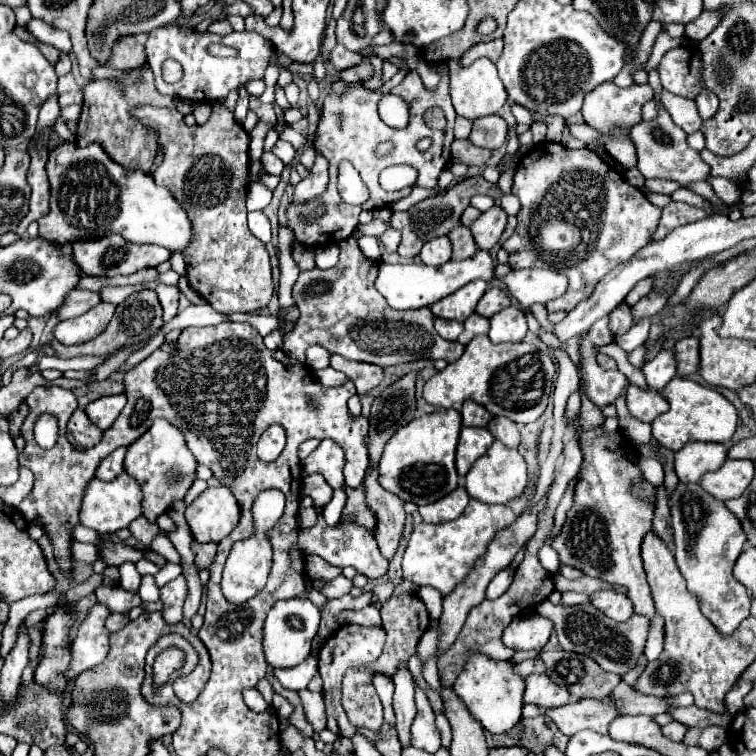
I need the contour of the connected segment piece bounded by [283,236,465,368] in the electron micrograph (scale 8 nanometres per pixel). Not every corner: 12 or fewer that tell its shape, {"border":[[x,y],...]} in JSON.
{"border":[[355,236],[339,264],[299,274],[285,354],[317,344],[381,368],[465,346],[431,310],[397,312]]}

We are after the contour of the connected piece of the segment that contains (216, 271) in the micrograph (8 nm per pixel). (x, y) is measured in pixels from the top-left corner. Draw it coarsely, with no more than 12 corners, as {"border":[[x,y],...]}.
{"border":[[141,106],[187,212],[189,286],[221,314],[265,308],[249,232],[249,134],[227,108],[187,126]]}

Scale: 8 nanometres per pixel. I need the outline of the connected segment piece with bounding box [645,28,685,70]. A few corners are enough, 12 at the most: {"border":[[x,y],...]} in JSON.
{"border":[[665,28],[655,40],[645,70],[659,66],[661,56],[681,46],[685,40],[673,40]]}

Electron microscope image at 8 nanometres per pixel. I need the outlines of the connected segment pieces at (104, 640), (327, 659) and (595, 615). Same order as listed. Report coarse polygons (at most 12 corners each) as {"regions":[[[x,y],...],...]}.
{"regions":[[[93,604],[71,644],[65,680],[95,668],[109,654],[105,620],[111,610]],[[345,624],[321,646],[327,728],[361,732],[341,706],[347,668],[371,664],[385,644],[381,626]],[[593,604],[553,606],[563,650],[625,674],[643,654],[649,620],[613,622]]]}

